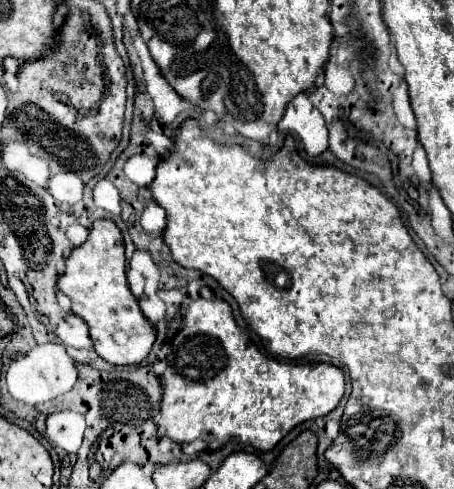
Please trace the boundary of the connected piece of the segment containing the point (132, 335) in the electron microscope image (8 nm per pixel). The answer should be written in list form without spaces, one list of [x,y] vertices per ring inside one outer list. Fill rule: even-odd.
[[[113,220],[93,222],[89,238],[73,248],[73,254],[67,260],[67,270],[59,280],[59,290],[71,298],[71,310],[89,324],[95,352],[101,358],[115,366],[139,364],[147,358],[155,342],[155,328],[143,316],[137,298],[129,290],[123,236]]]

